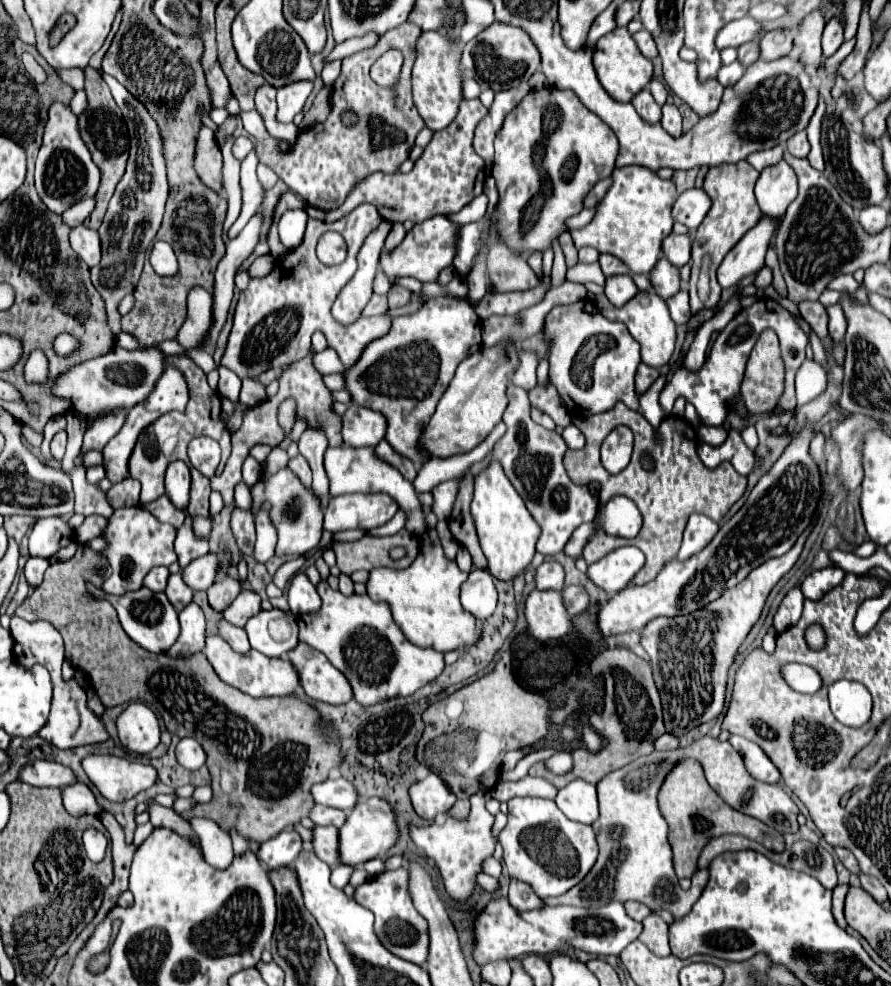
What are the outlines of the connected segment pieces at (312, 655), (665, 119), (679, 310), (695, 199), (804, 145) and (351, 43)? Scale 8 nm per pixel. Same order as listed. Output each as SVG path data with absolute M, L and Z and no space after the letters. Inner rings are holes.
M298 642L298 646L288 652L288 660L298 672L300 686L308 698L328 704L346 704L352 700L348 680L326 660L322 652Z
M664 104L662 106L660 124L670 136L680 136L682 134L682 116L680 116L680 112L678 112L678 108L674 104Z
M686 288L678 290L672 298L666 300L666 304L668 304L672 320L676 324L686 324L690 320L690 304L688 304L688 290Z
M692 188L676 198L672 206L672 218L674 222L688 226L688 230L696 230L708 210L710 210L710 198L706 196L706 192L702 188Z
M804 130L798 132L798 134L794 134L786 144L788 144L788 152L792 156L796 156L796 158L806 158L808 152L810 152L810 144L806 140L806 132Z
M366 34L366 36L362 36L362 38L350 38L350 40L342 42L342 44L336 44L334 50L324 58L324 62L342 60L344 56L350 56L350 54L362 50L362 48L368 48L370 44L374 44L374 40L378 40L378 36L374 36L374 34Z

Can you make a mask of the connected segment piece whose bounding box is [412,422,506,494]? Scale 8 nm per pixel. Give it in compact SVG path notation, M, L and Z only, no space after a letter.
M500 422L492 434L480 444L476 446L472 452L468 454L462 454L462 456L454 456L450 460L434 460L430 458L430 462L424 462L418 470L418 476L414 478L412 486L414 490L420 494L420 492L432 492L434 486L438 486L440 482L446 482L446 480L452 480L452 478L458 478L466 472L466 468L474 462L480 462L496 444L496 440L500 440L506 432L506 424Z

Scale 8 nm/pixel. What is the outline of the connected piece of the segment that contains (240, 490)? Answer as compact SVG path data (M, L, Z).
M240 482L240 484L234 488L234 504L236 504L238 508L244 508L244 510L248 510L250 504L252 504L250 488L246 488L244 482Z

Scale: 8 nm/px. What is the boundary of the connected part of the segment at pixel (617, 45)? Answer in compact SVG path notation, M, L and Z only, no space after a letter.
M624 26L614 28L596 42L596 48L592 52L592 62L604 90L614 100L620 102L630 102L632 96L636 96L638 90L642 90L652 80L652 62L646 56L642 56L642 52L638 52L638 46L634 44L628 28Z

